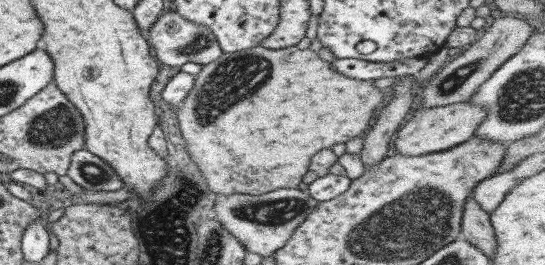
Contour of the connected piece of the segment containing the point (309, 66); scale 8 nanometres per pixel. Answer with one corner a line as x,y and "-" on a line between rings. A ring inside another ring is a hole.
296,46
278,50
258,47
233,53
223,52
220,58
217,58
214,62
202,65
202,70
195,76
193,88
188,92
188,96
184,98
184,101
173,109
173,114
178,119
177,125
179,126
181,137
185,140
187,153
191,160
198,164
200,172
208,180
208,186
210,186
212,192
220,192
220,194
226,195
250,194
266,196
267,193
279,189
280,186
282,188
296,189
300,182
303,182
303,176
308,172
312,154
320,152
322,148
332,148
334,144
345,144
348,140
356,138
356,136
364,136
364,132
372,128
370,120
372,120
376,108
386,105
382,89
372,85
374,80
356,78
352,80
352,78
338,76
338,72
332,70
331,64
320,59
317,54
318,52
310,49
300,50

